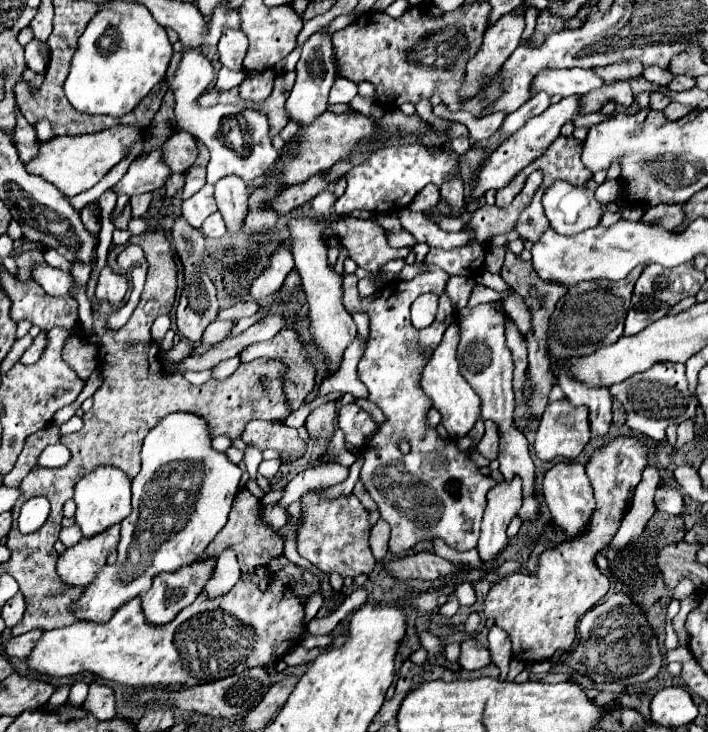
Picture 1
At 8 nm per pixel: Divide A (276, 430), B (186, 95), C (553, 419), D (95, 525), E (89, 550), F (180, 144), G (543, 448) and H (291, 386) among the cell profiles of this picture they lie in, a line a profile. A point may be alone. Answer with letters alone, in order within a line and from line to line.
A
B
C G
D
E
F
H

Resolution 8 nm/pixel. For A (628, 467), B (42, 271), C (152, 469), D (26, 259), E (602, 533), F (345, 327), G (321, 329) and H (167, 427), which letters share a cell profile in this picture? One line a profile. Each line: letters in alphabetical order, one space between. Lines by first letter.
A E
B
C H
D
F G

